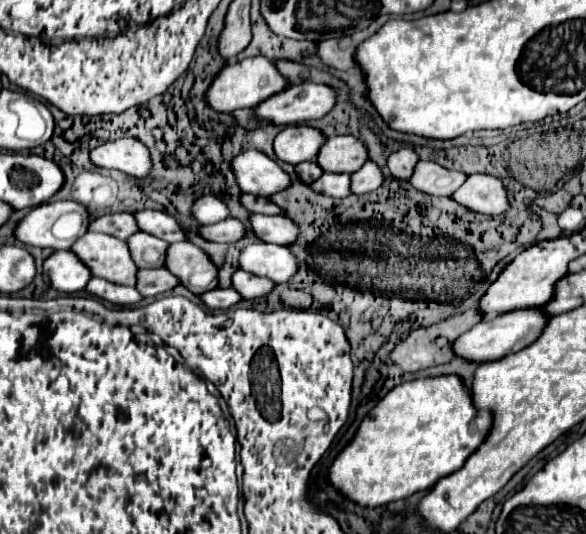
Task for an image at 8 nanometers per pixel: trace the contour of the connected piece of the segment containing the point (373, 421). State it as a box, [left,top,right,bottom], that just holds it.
[330,376,494,506]

